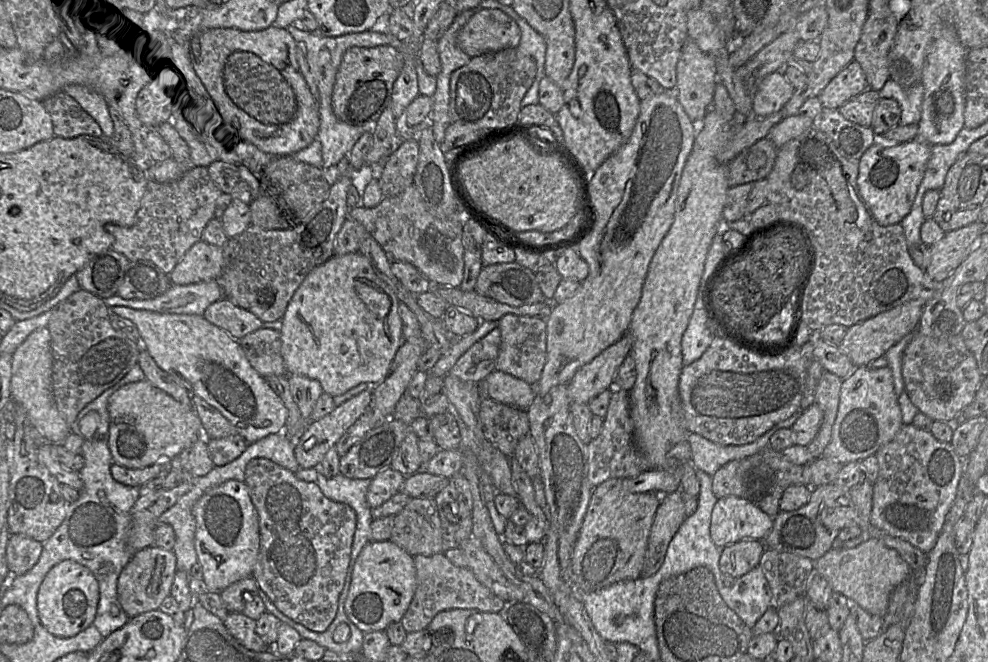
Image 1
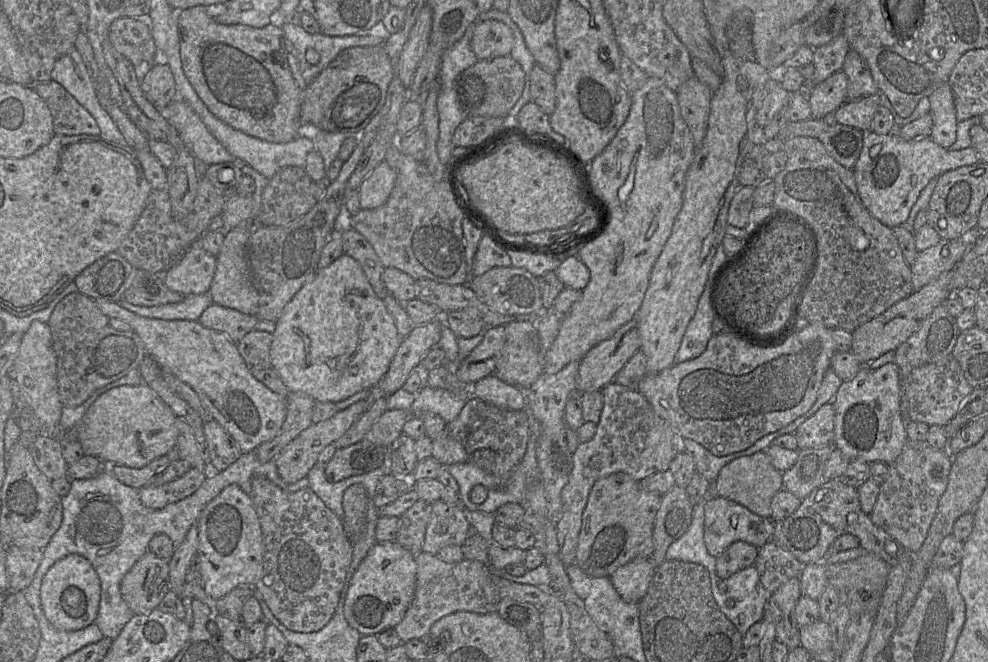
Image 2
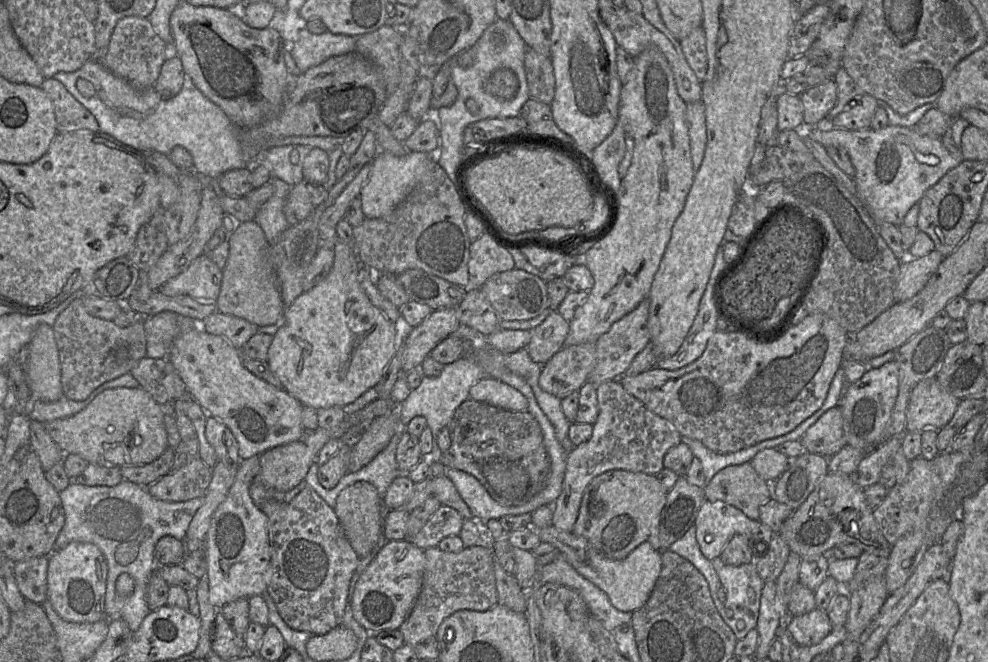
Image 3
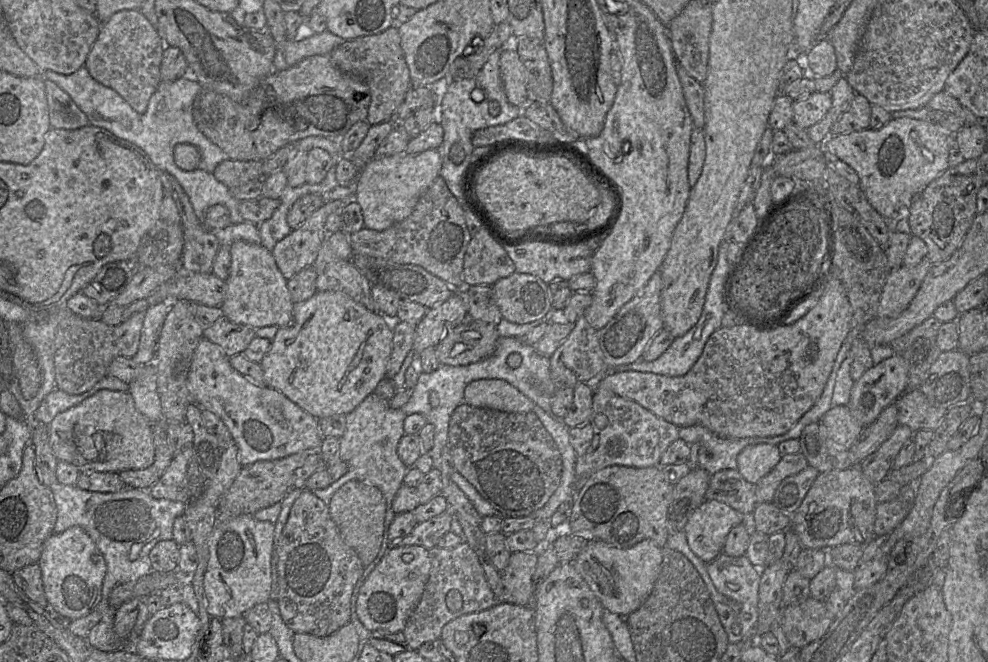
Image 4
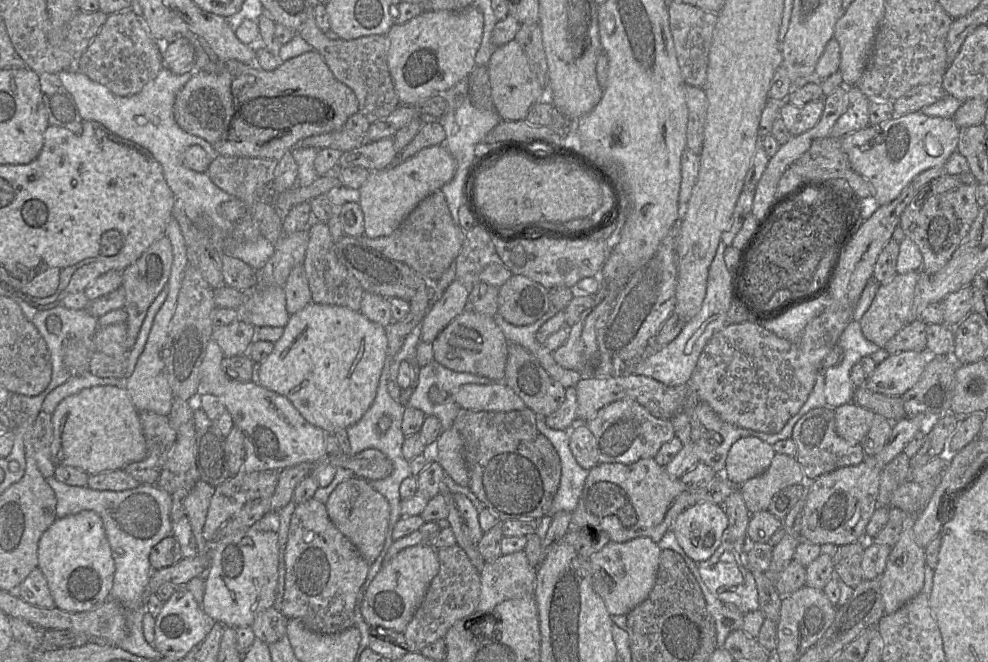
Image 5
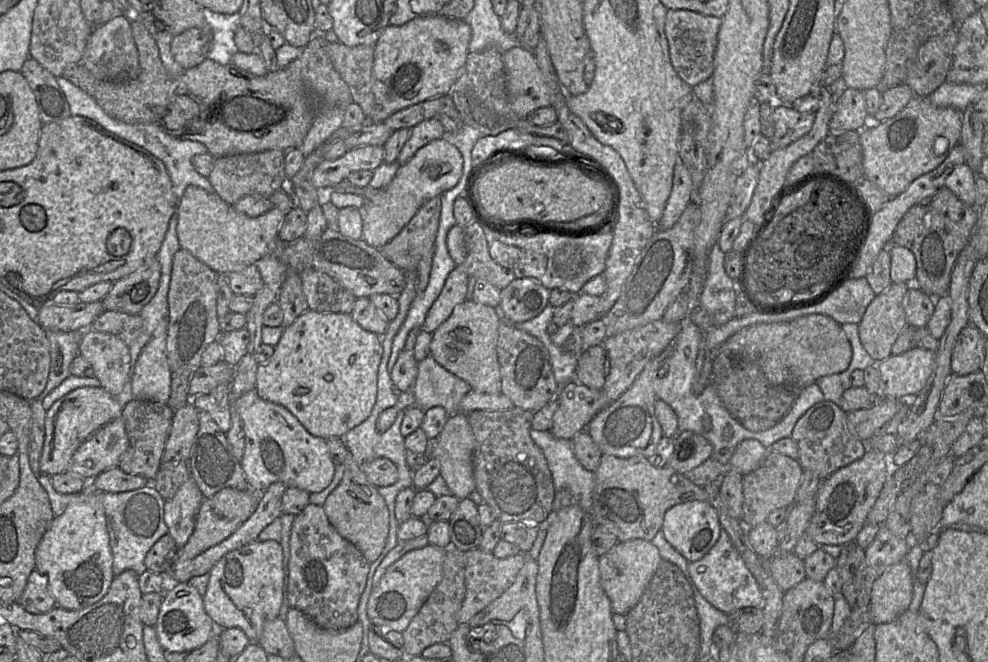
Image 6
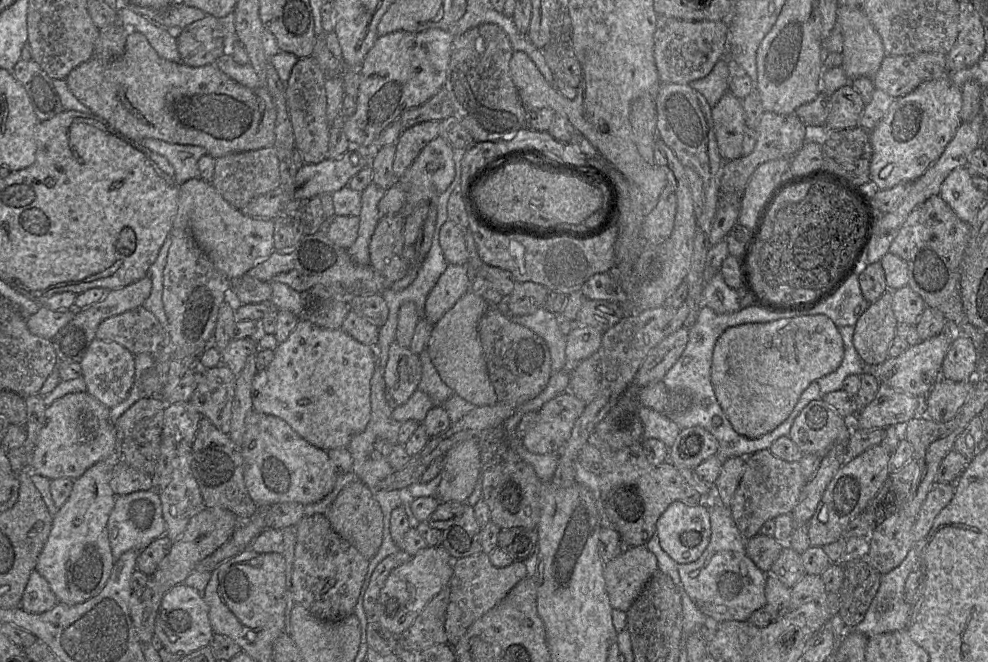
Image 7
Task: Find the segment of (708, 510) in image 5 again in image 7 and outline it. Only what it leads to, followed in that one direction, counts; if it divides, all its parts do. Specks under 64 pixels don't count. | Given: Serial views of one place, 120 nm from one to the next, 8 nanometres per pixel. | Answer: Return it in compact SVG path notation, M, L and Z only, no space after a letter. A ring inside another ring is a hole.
M680 501L671 503L656 523L656 535L662 549L678 564L696 561L707 548L711 538L710 514L703 503L687 505Z

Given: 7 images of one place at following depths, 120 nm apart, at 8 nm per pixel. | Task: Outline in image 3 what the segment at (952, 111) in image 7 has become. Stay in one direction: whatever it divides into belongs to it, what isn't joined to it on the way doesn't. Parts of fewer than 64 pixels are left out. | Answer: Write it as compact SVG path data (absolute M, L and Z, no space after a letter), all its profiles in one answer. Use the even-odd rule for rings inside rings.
M827 116L814 127L805 128L805 135L819 142L824 147L834 146L844 148L855 169L853 178L856 192L875 223L891 223L902 225L908 210L918 203L925 191L937 183L948 171L961 163L963 158L954 158L944 147L941 138L919 134L914 128L887 125L879 130L834 129L832 120Z

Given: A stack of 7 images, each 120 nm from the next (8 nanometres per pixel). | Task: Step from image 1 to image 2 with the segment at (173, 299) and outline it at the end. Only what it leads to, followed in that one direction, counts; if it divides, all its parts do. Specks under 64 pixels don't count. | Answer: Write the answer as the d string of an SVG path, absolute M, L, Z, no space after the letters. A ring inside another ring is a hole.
M211 293L186 295L181 302L158 306L138 306L124 299L116 302L131 312L148 318L164 320L192 320L197 321L202 313L213 303Z

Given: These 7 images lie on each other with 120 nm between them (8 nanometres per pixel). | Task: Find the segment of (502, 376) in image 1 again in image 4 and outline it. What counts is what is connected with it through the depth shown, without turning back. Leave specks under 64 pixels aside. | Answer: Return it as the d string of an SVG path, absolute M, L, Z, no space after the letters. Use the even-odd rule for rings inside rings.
M480 379L470 382L464 389L464 403L508 413L526 413L534 404L505 380Z

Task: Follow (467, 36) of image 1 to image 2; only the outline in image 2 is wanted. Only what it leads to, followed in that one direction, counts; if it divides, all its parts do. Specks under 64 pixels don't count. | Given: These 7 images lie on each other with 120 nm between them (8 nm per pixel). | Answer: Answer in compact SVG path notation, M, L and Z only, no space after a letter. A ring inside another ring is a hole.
M498 20L476 21L471 49L478 60L509 55L513 46L512 30Z

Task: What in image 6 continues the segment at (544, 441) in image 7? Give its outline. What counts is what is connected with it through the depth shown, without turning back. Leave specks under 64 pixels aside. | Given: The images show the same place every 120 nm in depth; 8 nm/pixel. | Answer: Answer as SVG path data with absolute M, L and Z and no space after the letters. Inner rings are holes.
M573 380L564 387L558 401L549 432L556 438L568 440L586 430L589 422L607 406L602 389L590 389Z

